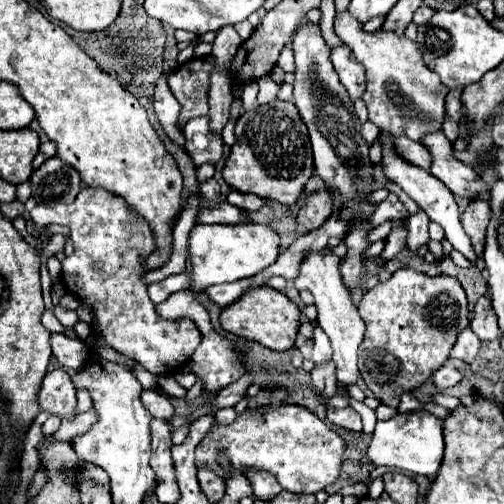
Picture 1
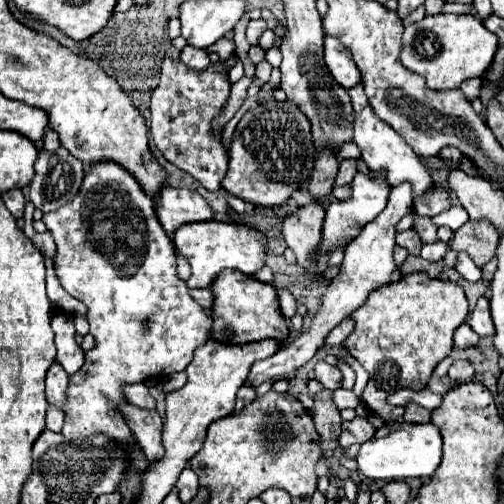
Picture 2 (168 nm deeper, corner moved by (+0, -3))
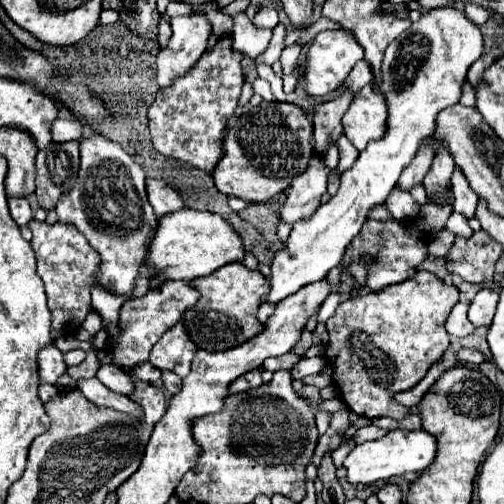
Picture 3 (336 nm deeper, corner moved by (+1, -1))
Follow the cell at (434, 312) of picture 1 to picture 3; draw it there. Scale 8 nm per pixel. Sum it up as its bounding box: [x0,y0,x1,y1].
[326,271,458,419]

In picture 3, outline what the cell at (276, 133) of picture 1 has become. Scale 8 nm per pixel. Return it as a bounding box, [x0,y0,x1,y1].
[212,101,312,203]

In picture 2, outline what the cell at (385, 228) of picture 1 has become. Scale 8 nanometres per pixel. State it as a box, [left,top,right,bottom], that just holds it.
[432,205,469,231]

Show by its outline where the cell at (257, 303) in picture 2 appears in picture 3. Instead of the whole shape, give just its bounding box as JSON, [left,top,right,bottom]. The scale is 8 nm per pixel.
[182,263,270,351]

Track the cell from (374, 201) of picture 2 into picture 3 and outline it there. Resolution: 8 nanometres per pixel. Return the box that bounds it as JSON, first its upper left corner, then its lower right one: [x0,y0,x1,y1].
[264,7,484,303]

